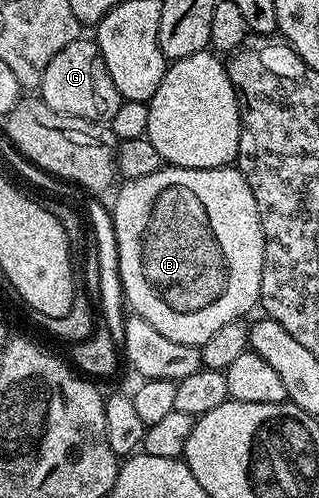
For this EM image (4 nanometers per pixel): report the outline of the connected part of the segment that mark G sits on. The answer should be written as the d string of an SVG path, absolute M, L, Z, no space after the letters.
M80 39L69 43L69 47L61 47L61 51L49 59L37 93L53 111L100 123L110 122L111 117L117 115L121 100L117 87L113 87L109 67L105 67L105 59L101 59L101 51L91 39Z

